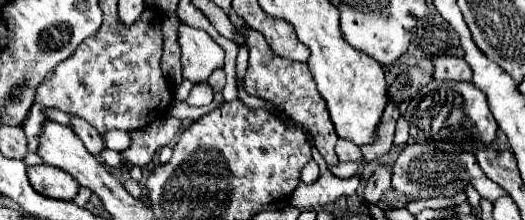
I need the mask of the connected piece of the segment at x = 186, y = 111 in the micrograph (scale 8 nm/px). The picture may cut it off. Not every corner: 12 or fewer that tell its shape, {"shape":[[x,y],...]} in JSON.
{"shape":[[174,101],[168,114],[191,122],[221,106],[209,105],[192,107],[184,102]]}

